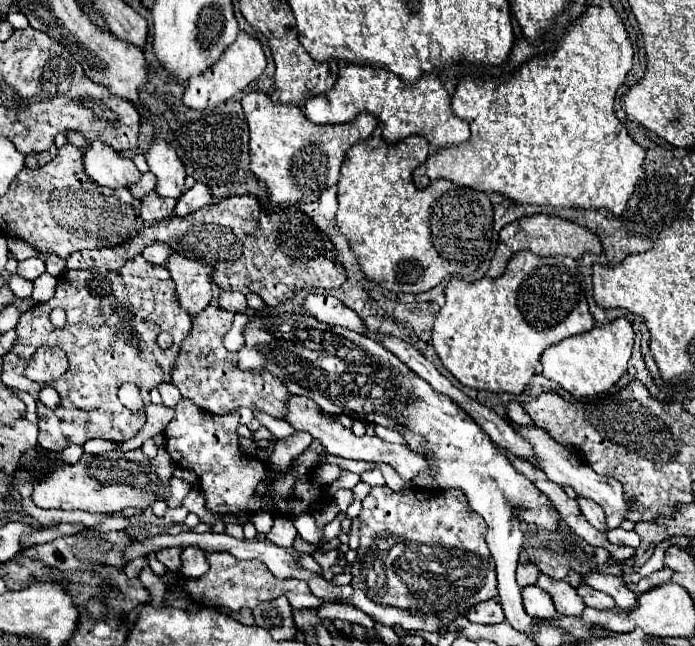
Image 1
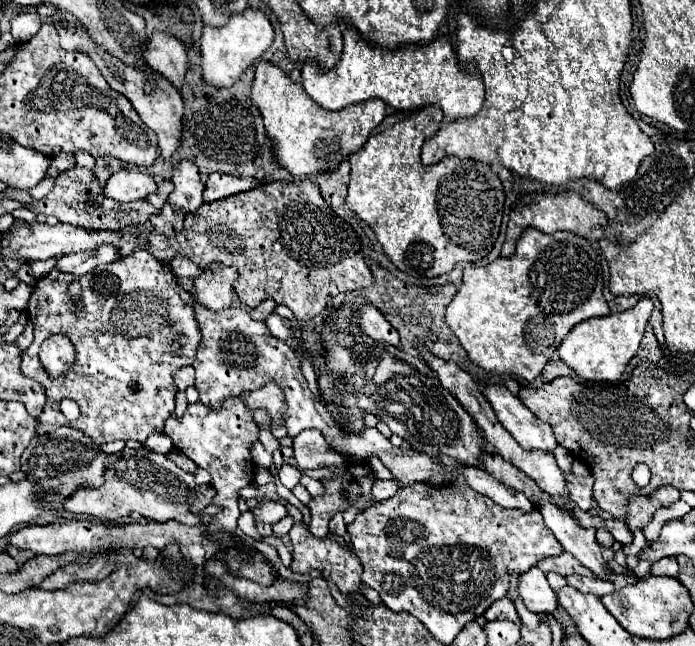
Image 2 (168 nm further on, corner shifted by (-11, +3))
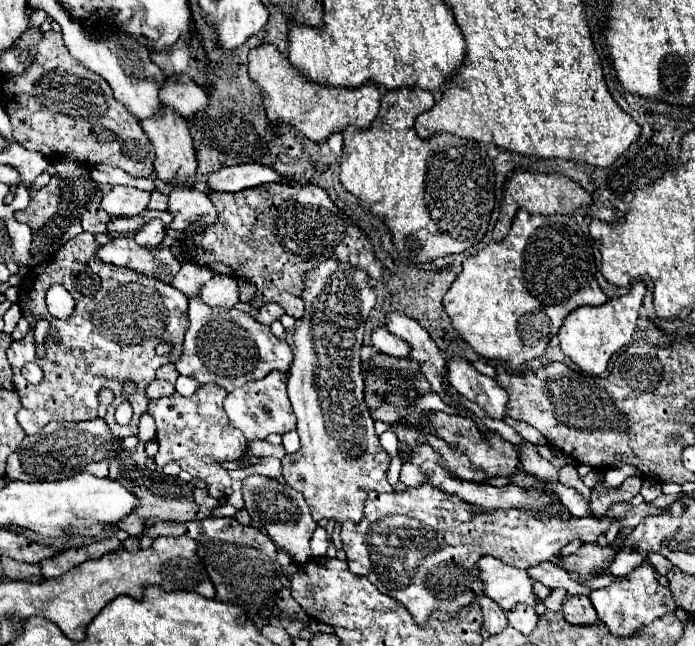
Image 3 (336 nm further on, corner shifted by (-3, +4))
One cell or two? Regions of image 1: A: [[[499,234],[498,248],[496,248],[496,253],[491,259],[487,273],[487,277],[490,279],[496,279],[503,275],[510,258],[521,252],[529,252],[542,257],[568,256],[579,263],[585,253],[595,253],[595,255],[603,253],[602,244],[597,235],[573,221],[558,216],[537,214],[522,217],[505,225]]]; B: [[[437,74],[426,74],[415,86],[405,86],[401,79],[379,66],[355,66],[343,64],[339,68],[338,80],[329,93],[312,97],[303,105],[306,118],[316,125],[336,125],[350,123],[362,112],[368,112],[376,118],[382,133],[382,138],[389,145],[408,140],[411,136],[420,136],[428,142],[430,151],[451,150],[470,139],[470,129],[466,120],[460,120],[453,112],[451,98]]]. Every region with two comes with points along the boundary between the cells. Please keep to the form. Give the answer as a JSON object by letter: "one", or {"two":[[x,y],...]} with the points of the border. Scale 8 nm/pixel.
{"A":"one","B":"one"}

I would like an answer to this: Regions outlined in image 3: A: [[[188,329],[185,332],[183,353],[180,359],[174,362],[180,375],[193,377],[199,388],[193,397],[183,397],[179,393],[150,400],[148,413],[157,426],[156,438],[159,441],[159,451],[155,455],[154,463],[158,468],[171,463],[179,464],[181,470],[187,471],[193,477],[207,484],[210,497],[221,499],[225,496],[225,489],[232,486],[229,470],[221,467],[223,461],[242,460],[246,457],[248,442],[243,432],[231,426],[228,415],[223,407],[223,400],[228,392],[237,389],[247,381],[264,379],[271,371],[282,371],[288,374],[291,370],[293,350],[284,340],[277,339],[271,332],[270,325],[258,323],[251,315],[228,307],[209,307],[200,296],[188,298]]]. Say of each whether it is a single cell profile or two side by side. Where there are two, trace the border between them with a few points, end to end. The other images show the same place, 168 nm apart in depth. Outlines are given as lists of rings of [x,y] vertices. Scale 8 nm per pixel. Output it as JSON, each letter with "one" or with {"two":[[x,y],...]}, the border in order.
{"A":{"two":[[199,386],[213,383],[227,392]]}}

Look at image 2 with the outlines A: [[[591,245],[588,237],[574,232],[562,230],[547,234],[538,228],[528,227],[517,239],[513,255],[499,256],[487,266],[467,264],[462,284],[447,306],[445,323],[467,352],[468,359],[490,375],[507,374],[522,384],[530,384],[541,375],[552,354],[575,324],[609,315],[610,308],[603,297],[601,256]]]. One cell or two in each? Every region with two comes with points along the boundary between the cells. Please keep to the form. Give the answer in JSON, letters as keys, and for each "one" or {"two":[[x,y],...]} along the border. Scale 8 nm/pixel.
{"A":"one"}

